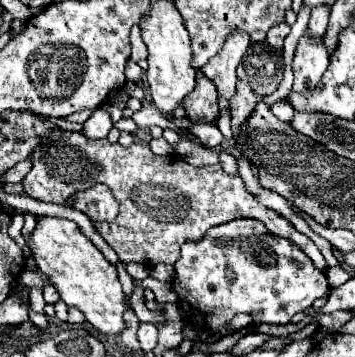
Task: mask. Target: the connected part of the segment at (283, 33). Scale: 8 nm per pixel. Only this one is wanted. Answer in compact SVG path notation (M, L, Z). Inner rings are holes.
M284 22L284 24L276 24L274 28L270 28L268 30L268 38L266 38L266 42L268 44L272 44L274 48L282 48L282 44L284 44L284 38L290 34L290 26Z

